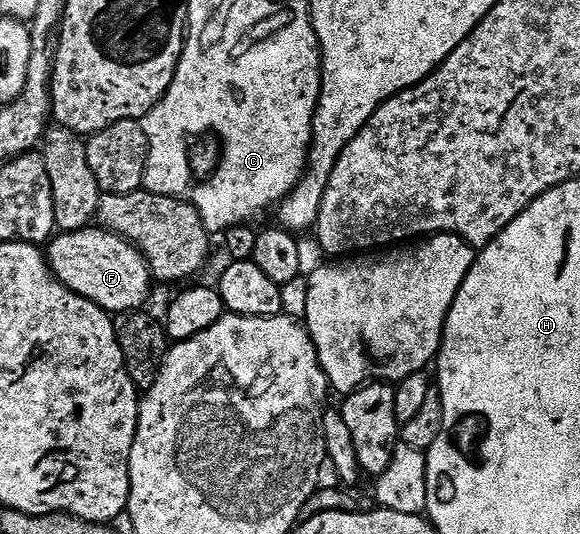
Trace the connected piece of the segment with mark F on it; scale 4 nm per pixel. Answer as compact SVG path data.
M102 228L56 233L46 247L45 259L59 283L112 316L138 311L153 287L151 270L138 249Z

